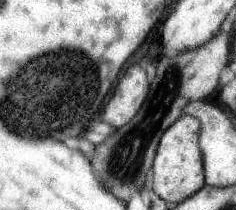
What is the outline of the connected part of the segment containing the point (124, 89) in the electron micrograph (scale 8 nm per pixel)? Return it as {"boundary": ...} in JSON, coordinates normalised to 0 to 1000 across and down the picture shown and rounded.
{"boundary":[[[593,310],[542,319],[415,571],[487,610],[542,586],[610,500],[631,405],[619,343]]]}

